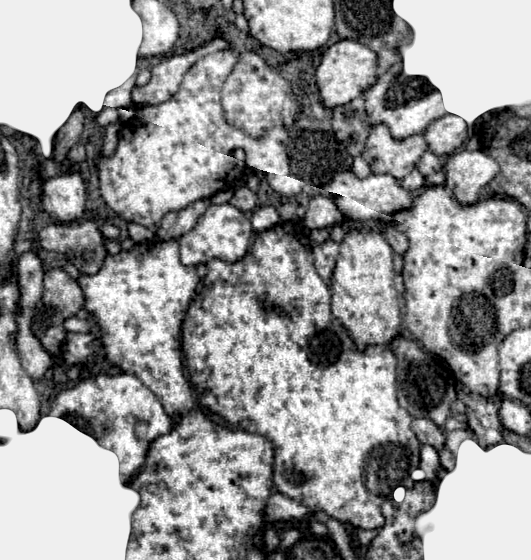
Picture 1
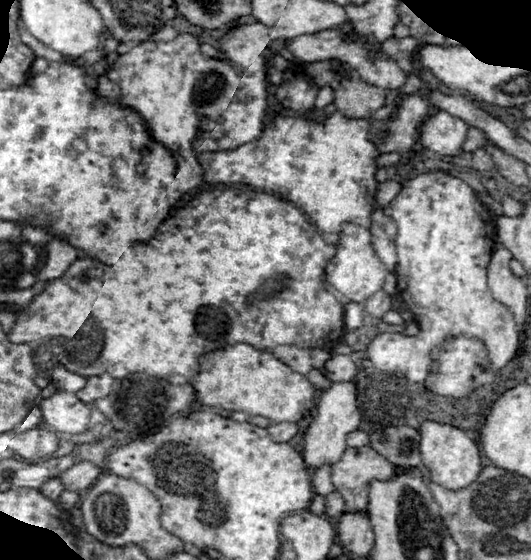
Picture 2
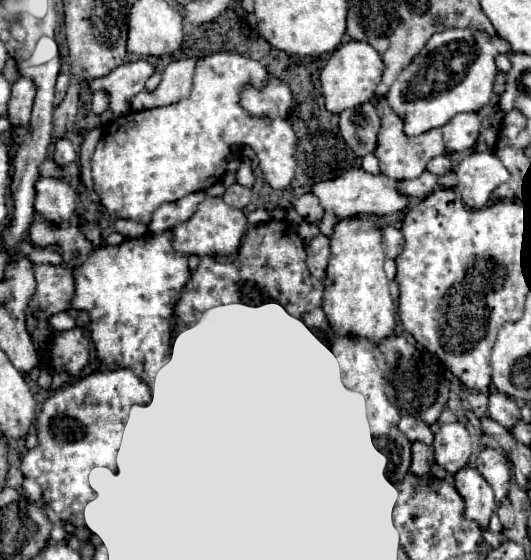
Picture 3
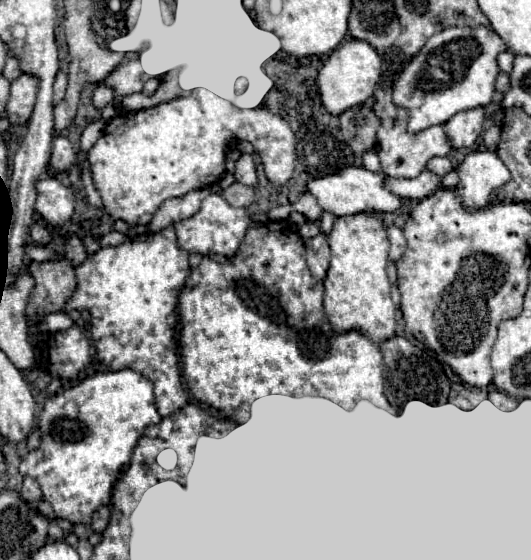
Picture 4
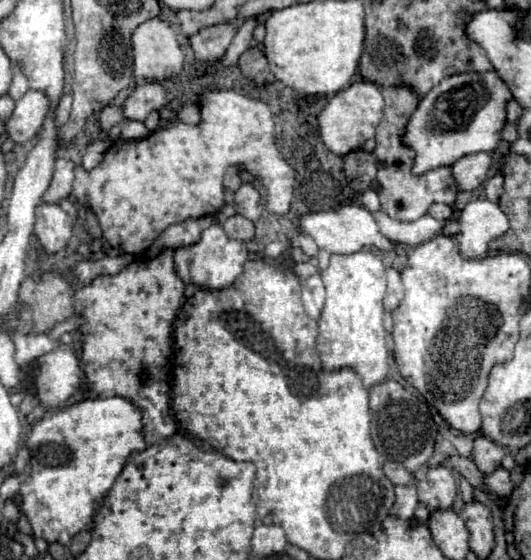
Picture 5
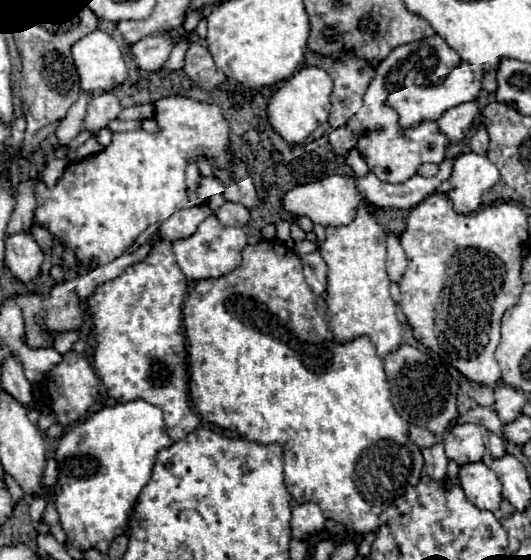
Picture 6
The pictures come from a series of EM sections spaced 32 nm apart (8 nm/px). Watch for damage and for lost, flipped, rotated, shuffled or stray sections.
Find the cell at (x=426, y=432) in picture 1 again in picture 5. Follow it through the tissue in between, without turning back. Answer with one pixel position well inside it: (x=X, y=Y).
(x=401, y=476)

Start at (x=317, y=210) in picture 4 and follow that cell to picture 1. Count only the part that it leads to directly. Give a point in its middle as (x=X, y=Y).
(x=322, y=213)

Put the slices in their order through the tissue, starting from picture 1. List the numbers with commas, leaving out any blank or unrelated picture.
1, 2, 3, 4, 5, 6

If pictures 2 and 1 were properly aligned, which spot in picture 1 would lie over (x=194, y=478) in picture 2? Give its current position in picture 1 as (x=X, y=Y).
(x=474, y=308)

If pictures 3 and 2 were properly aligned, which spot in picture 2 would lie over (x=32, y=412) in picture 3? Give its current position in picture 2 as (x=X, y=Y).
(x=235, y=63)

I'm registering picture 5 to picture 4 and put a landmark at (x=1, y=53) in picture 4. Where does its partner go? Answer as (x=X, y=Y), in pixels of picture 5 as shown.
(x=8, y=73)

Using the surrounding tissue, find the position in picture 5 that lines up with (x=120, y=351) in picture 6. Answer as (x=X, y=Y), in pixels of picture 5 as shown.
(x=109, y=347)

